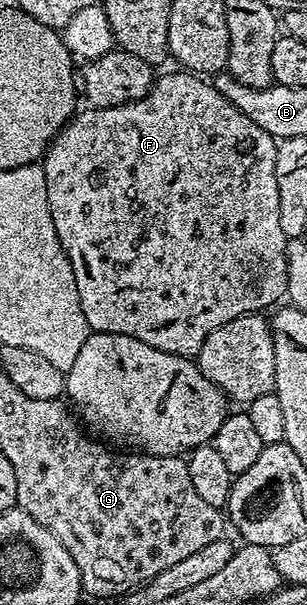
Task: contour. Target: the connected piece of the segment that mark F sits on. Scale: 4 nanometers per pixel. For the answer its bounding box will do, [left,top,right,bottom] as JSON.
[40,68,288,360]

